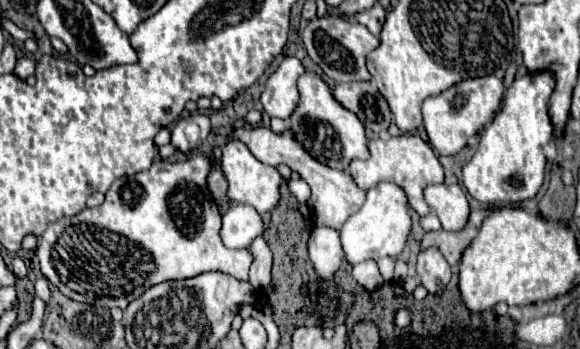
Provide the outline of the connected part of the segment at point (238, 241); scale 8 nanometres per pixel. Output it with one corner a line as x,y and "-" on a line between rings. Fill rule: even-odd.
230,204
228,212
222,214
220,238
226,248
248,248
262,232
260,214
248,204

